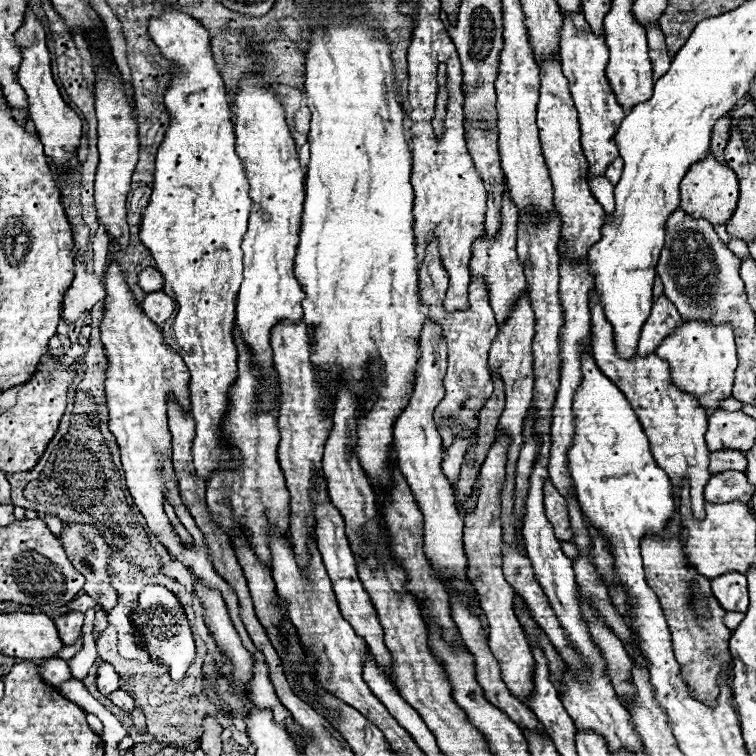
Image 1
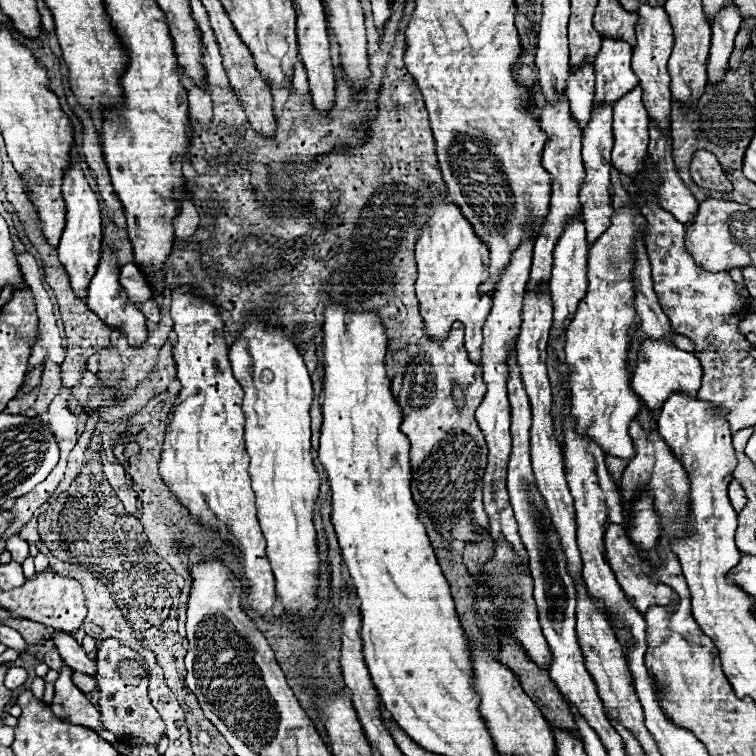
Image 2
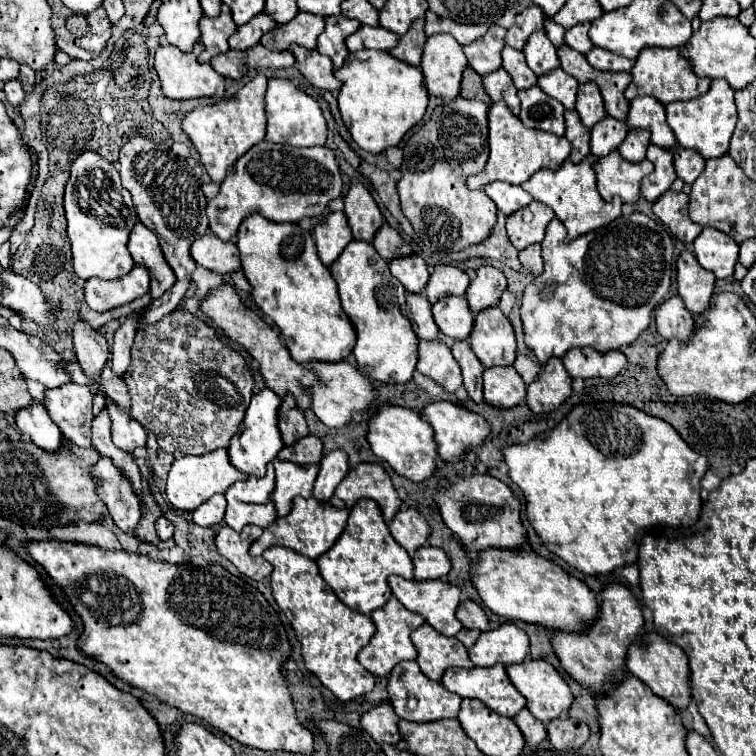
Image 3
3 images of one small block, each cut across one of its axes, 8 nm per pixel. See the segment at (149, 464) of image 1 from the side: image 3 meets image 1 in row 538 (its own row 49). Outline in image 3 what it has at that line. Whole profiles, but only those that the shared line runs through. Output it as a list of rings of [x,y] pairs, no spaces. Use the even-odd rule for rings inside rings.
[[[198,42],[192,52],[180,52],[176,46],[160,46],[154,56],[154,68],[162,82],[162,92],[166,98],[174,100],[186,100],[186,98],[200,98],[200,96],[224,96],[224,76],[220,76],[210,64],[200,64],[198,54],[204,50],[204,46]]]

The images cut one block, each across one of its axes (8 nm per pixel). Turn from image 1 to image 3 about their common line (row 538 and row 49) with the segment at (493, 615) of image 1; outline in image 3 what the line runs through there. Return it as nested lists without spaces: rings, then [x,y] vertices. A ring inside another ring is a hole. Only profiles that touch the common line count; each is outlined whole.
[[[490,26],[488,32],[480,40],[464,46],[464,54],[468,58],[468,64],[480,76],[484,76],[488,72],[494,72],[502,66],[500,52],[504,48],[504,34],[506,34],[504,28]]]

